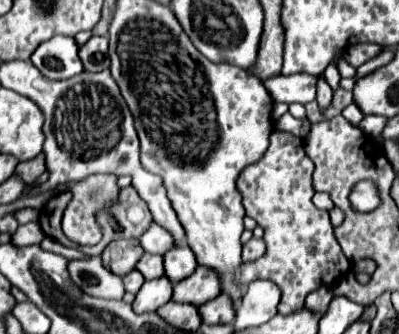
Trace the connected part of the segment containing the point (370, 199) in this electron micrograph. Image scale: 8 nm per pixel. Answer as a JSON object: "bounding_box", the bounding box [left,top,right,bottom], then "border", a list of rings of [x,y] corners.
{"bounding_box":[350,180,380,212],"border":[[[360,180],[350,194],[352,210],[356,212],[372,212],[376,206],[380,206],[380,192],[378,186],[372,180]]]}

